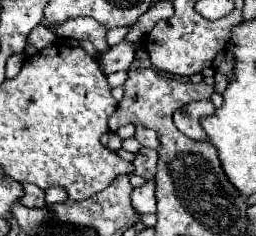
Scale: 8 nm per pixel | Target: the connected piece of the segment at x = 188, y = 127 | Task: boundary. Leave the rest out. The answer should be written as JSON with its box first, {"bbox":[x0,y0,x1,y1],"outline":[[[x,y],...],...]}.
{"bbox":[175,101,215,141],"outline":[[[195,101],[189,103],[189,107],[183,107],[175,113],[175,125],[181,133],[185,133],[189,139],[195,141],[209,141],[207,133],[201,127],[201,119],[215,113],[215,107],[211,101]]]}

